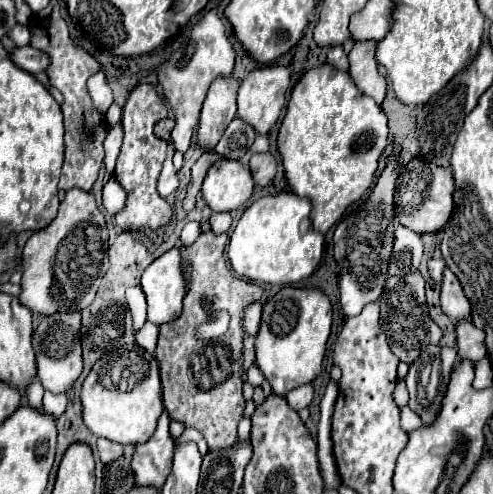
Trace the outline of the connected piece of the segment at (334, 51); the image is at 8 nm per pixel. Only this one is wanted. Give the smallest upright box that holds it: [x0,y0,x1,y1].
[327,45,349,71]

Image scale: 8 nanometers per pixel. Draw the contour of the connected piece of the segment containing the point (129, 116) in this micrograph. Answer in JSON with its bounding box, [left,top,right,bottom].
[115,85,173,231]

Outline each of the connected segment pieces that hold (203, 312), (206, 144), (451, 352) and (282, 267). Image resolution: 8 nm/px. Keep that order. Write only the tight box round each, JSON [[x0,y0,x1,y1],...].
[[155,231,263,451],[197,77,239,151],[405,343,457,423],[227,193,325,285]]

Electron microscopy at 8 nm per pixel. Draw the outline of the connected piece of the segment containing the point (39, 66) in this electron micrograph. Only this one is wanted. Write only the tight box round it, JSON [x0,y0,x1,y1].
[9,45,49,75]

